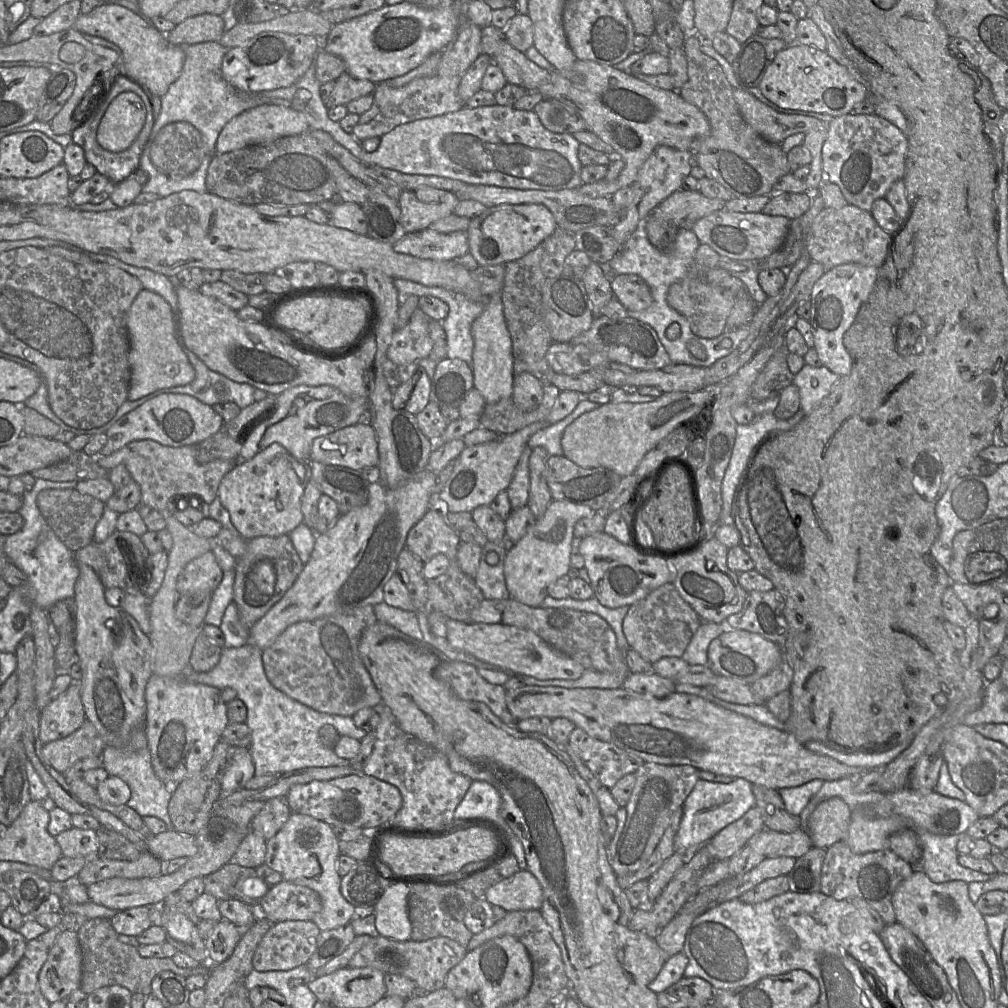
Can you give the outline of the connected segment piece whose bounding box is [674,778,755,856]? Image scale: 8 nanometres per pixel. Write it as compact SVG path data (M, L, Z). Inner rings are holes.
M743 778L731 783L717 783L699 779L682 807L682 817L674 838L675 850L687 856L706 845L724 827L741 818L755 806L753 784Z

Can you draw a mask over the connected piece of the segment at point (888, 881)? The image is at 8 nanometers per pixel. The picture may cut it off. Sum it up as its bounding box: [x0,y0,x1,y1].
[821,840,914,925]

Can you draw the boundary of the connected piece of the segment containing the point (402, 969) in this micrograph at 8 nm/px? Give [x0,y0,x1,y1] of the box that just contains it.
[348,936,467,993]

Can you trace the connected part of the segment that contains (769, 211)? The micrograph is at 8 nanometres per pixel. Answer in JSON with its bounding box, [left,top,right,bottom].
[762,193,812,220]

